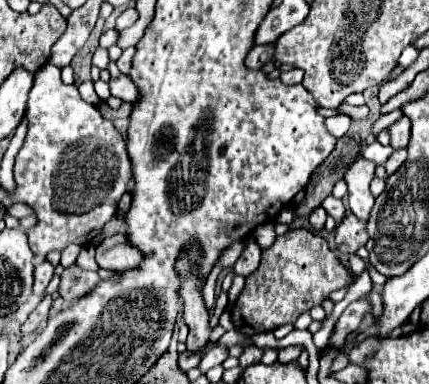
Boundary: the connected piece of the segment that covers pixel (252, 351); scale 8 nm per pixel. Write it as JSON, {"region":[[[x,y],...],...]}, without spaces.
{"region":[[[246,345],[242,355],[240,355],[240,365],[242,367],[248,367],[252,363],[258,363],[262,359],[262,349],[256,347],[256,345]]]}

